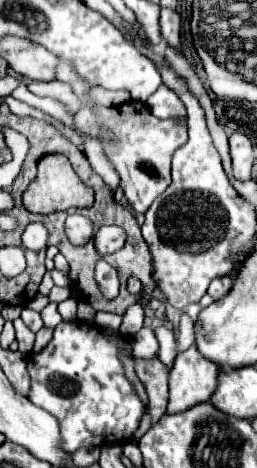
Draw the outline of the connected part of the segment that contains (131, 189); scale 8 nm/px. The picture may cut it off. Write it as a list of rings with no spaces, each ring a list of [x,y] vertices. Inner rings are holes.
[[[129,101],[119,107],[83,107],[75,115],[75,129],[85,135],[99,139],[105,151],[105,157],[115,167],[119,175],[119,185],[127,199],[127,205],[135,213],[145,213],[153,199],[161,195],[171,183],[171,157],[187,141],[187,125],[177,119],[157,119],[149,113],[145,103]],[[101,127],[113,133],[113,139],[101,135]]]

